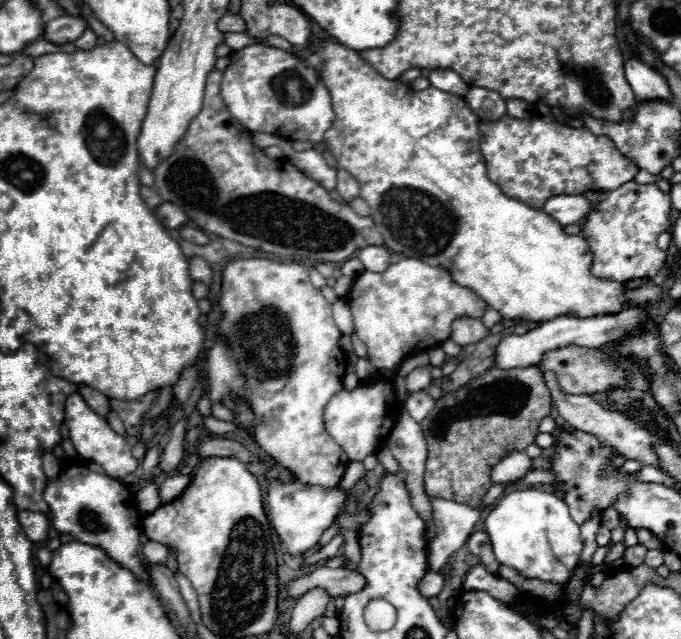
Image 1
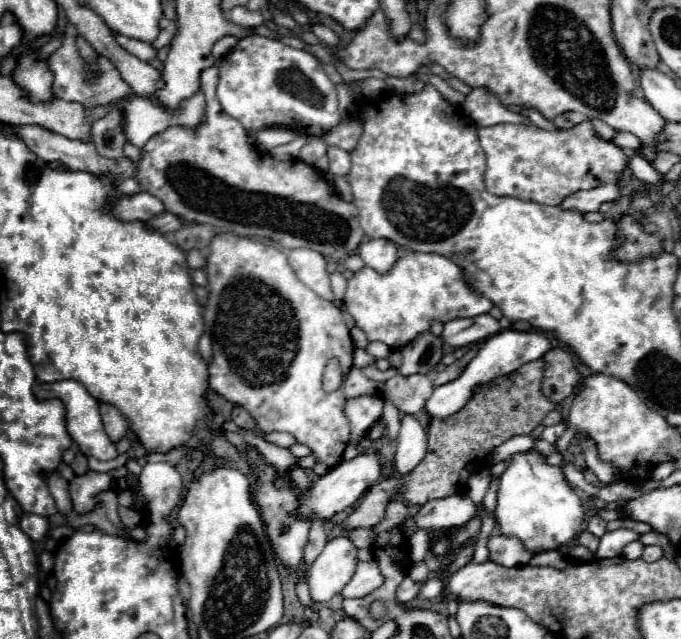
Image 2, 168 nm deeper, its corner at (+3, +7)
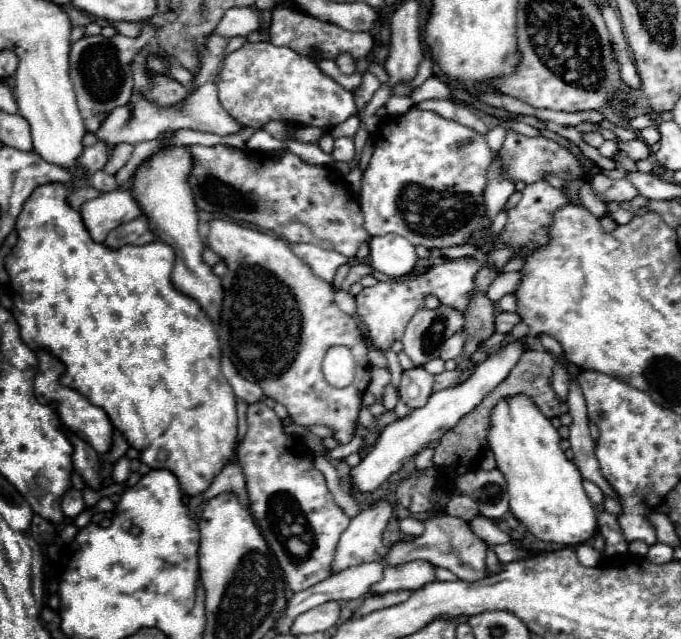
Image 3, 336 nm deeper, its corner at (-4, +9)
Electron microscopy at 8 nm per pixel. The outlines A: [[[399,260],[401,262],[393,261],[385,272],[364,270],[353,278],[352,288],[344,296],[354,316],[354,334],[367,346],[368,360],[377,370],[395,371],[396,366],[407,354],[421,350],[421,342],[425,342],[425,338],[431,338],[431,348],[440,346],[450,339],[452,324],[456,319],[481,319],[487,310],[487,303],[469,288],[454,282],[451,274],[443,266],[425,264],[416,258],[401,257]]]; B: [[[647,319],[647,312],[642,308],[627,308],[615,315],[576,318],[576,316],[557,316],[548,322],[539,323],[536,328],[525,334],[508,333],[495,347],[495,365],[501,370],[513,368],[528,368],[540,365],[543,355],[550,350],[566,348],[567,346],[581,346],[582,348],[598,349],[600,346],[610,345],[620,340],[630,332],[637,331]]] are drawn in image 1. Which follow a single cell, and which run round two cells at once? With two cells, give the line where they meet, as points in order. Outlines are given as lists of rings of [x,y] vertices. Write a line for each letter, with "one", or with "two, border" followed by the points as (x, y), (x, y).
A: one
B: one

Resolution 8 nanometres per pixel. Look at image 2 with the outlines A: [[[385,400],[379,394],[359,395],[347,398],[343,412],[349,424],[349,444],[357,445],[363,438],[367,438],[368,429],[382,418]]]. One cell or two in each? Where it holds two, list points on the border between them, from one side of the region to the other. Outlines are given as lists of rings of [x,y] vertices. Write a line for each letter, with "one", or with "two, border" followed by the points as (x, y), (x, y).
A: one

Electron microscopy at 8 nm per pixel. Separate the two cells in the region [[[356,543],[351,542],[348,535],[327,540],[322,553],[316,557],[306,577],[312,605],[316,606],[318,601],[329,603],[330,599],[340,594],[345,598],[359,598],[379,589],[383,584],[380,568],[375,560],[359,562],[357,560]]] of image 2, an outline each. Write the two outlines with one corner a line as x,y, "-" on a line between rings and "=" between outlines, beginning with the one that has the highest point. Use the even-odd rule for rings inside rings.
348,535
327,540
322,553
316,557
306,577
312,605
318,601
329,603
330,599
340,594
350,581
356,568
356,543
=
375,560
359,562
350,581
340,591
340,595
345,598
359,598
379,589
383,584
380,568

